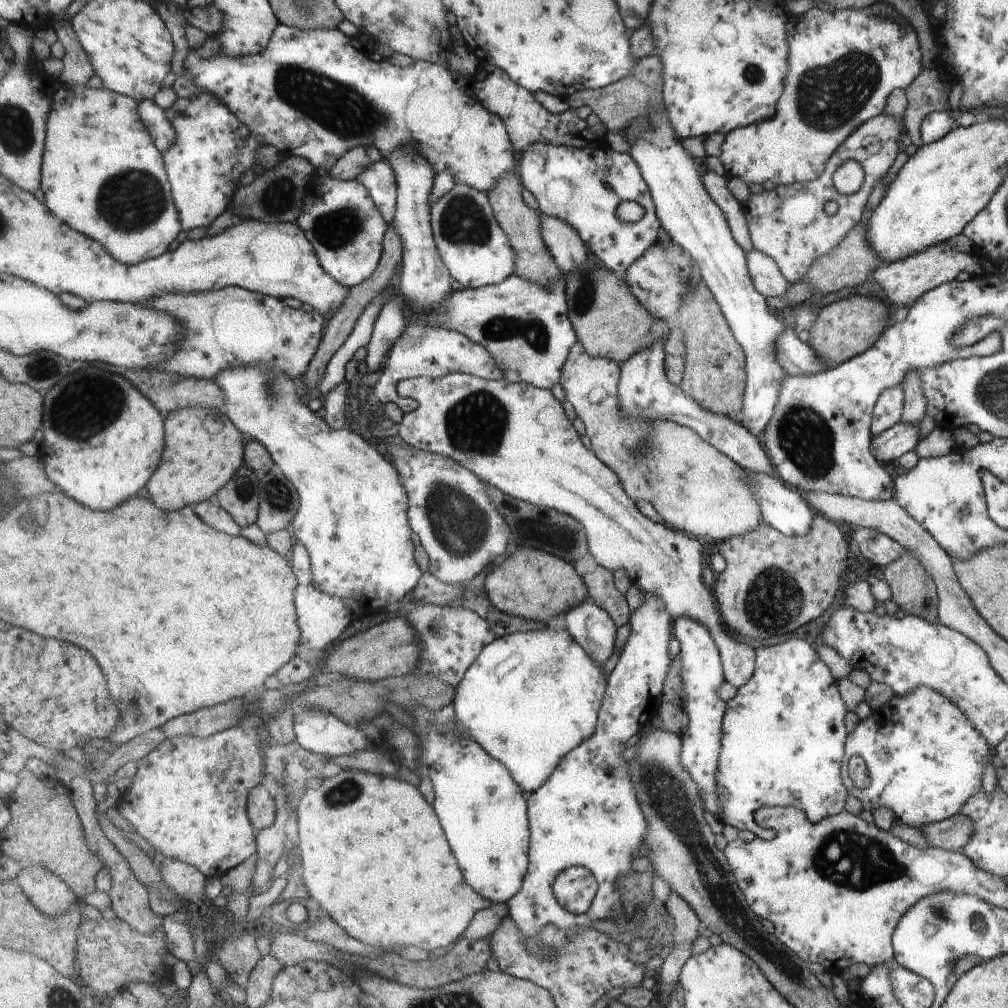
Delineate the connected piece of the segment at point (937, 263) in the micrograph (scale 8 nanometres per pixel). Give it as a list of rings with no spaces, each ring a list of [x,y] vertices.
[[[936,245],[899,261],[887,265],[880,264],[879,268],[871,274],[888,297],[887,305],[902,308],[903,306],[911,307],[921,294],[948,281],[953,281],[960,272],[968,272],[971,277],[981,277],[985,273],[982,270],[976,255],[960,252],[953,249],[952,245]]]

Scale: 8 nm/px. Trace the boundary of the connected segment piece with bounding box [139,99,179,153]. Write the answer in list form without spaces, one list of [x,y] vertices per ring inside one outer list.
[[[145,99],[139,109],[159,149],[164,153],[169,153],[179,140],[179,134],[174,123],[166,116],[164,107],[161,107],[155,99]]]

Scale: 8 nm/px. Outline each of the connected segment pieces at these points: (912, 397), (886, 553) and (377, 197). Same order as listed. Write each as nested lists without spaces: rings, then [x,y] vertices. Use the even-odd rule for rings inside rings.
[[[917,370],[906,372],[903,384],[904,406],[900,422],[918,425],[926,414],[925,398]]]
[[[856,527],[852,534],[847,535],[847,538],[848,544],[856,543],[859,553],[862,553],[870,562],[874,562],[878,567],[884,569],[902,558],[905,553],[899,542],[877,530]]]
[[[381,160],[363,172],[359,179],[371,190],[372,198],[379,204],[387,221],[394,223],[399,212],[399,176],[392,163]]]

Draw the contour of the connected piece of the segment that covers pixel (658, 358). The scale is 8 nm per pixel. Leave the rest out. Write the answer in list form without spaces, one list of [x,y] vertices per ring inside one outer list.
[[[658,337],[650,346],[639,350],[630,360],[621,363],[620,409],[630,419],[656,421],[674,421],[692,427],[711,443],[723,451],[728,458],[734,460],[744,469],[754,473],[764,473],[776,477],[777,472],[767,455],[761,441],[758,440],[744,425],[724,415],[707,411],[696,402],[686,391],[678,386],[667,373],[667,342],[668,337]]]

